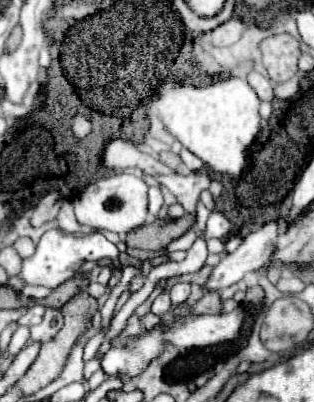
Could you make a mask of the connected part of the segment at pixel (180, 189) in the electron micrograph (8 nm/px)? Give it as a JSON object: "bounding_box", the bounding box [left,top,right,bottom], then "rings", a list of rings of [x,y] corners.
{"bounding_box":[157,172,211,214],"rings":[[[191,172],[189,176],[169,176],[169,180],[165,180],[165,176],[157,176],[157,180],[161,184],[167,184],[167,188],[177,196],[179,204],[183,208],[187,208],[185,212],[195,214],[195,204],[199,200],[201,190],[209,188],[211,178],[203,172]]]}

